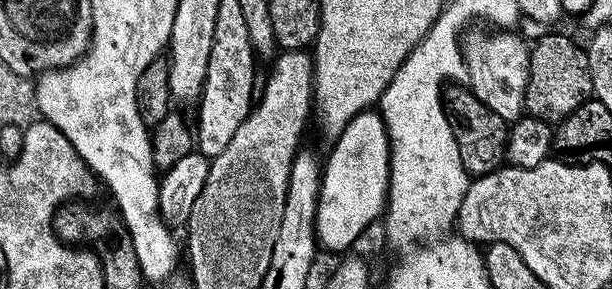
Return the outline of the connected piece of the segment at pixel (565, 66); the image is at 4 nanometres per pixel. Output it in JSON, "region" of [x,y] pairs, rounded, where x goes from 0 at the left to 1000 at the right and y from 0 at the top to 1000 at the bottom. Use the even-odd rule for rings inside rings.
{"region":[[[899,107],[866,156],[864,284],[858,311],[859,398],[876,401],[891,426],[912,436],[943,367],[969,332],[969,270],[962,256],[959,170],[943,135]]]}

